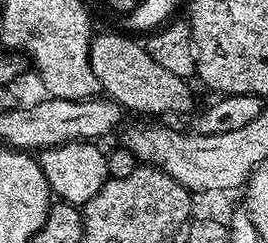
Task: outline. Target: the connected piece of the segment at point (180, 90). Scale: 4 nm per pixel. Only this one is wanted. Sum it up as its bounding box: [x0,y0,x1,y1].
[90,34,193,117]

